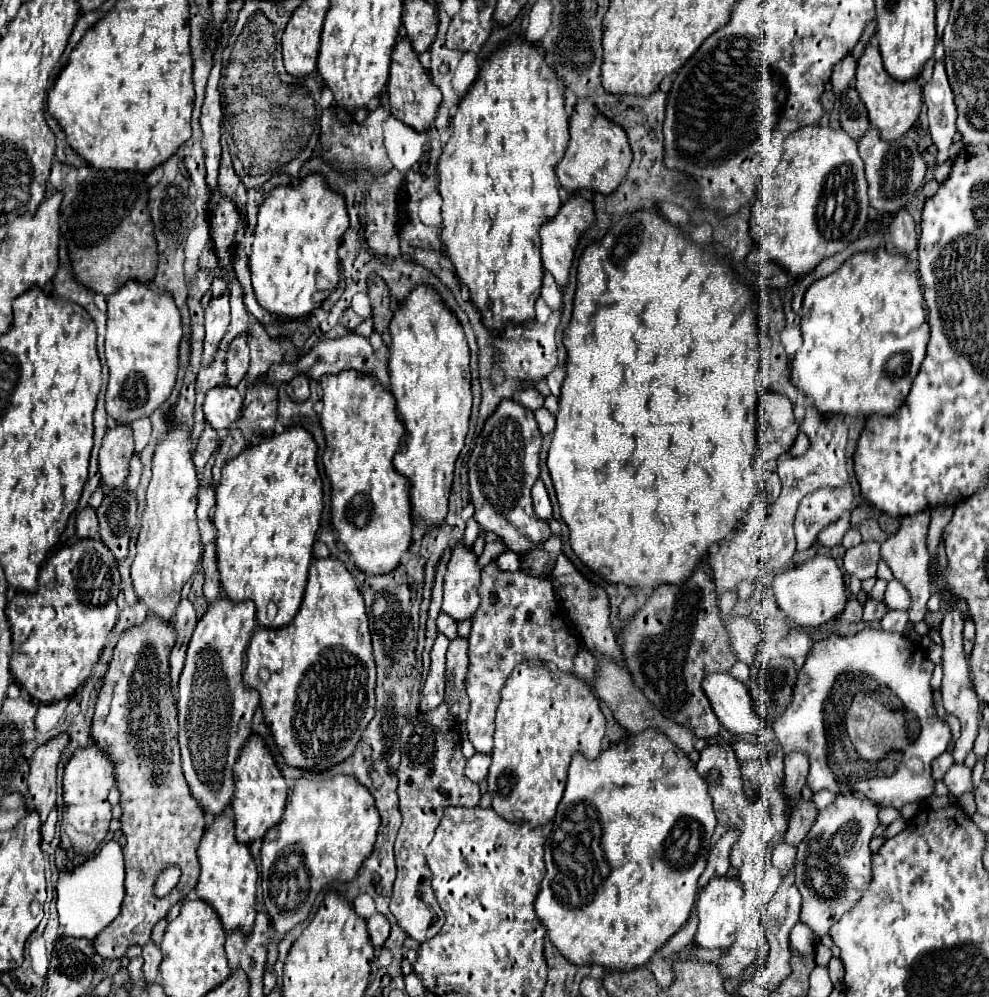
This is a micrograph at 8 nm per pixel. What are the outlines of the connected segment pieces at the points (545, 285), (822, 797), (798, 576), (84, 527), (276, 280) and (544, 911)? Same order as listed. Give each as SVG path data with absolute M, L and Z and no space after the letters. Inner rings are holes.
M544 270L544 280L542 280L542 292L540 296L544 298L544 302L556 310L562 306L562 292L560 292L560 286L556 284L556 280L552 278L552 274L548 274L548 270Z
M816 792L812 796L812 802L816 804L816 810L824 810L824 808L832 806L834 800L836 800L836 794L832 794L832 792Z
M814 556L802 566L796 566L792 570L778 574L774 578L774 596L780 610L788 616L788 620L804 630L818 628L834 620L838 614L844 612L846 600L848 600L842 572L834 562L834 558L830 556Z
M86 506L76 518L76 534L80 538L98 538L98 518L96 510Z
M320 172L308 174L300 178L298 186L276 186L258 212L258 224L250 254L250 272L252 272L252 286L258 304L278 316L284 318L300 318L310 314L316 306L320 306L332 292L332 288L318 288L318 280L326 278L330 284L340 280L338 268L338 246L342 234L348 230L348 210L346 200L340 192L330 190L326 178Z
M658 728L644 730L640 734L624 738L618 744L610 744L606 750L600 752L596 760L588 760L584 758L584 754L576 752L568 768L568 782L566 782L564 796L554 816L554 826L552 826L554 830L550 832L546 840L546 870L548 872L542 880L540 894L536 896L536 914L544 922L552 944L574 964L600 964L604 968L620 968L620 970L632 970L632 968L644 966L654 956L654 952L674 932L678 932L688 920L692 906L696 902L698 878L704 872L704 866L708 860L710 838L714 834L714 826L716 826L716 816L712 810L706 778L696 774L696 768L690 762L688 754L684 754L676 744L672 744L668 736L660 732Z

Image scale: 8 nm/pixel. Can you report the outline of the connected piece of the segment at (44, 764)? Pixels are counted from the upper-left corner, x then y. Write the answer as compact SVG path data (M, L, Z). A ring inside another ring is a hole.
M58 734L56 738L42 744L32 756L26 802L28 812L38 810L42 822L46 820L50 808L56 804L56 766L68 744L70 744L68 734Z

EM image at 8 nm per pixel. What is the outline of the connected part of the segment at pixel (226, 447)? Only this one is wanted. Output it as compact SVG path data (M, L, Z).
M238 428L226 430L226 436L222 438L218 454L214 458L214 468L212 468L212 474L214 474L212 482L214 482L214 486L218 486L218 482L220 482L220 470L222 470L224 462L236 458L244 448L246 448L246 440L244 440L242 432Z

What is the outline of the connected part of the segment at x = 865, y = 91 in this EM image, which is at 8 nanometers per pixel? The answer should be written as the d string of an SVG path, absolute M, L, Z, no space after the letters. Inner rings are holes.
M868 44L864 54L858 60L858 70L856 70L856 90L860 92L862 102L868 108L868 118L874 128L880 130L880 136L884 140L894 140L904 136L918 120L920 108L922 108L922 82L920 78L914 80L894 80L882 66L880 50L874 44Z

